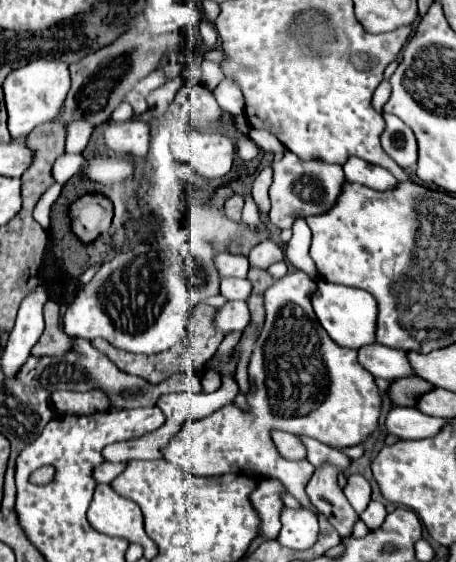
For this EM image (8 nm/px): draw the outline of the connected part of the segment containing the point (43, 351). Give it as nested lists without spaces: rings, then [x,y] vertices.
[[[49,301],[43,307],[45,315],[45,331],[37,345],[33,347],[31,355],[35,357],[61,357],[73,349],[73,339],[63,335],[59,329],[59,303]]]

